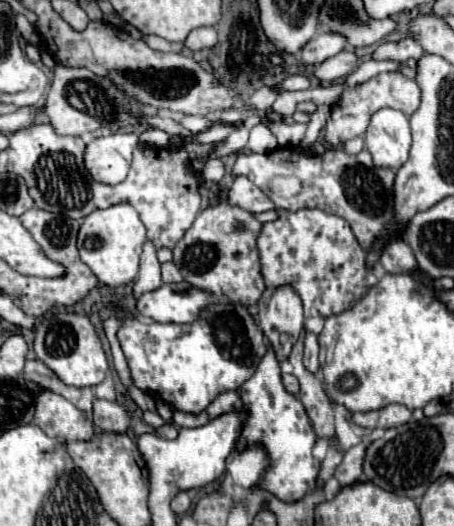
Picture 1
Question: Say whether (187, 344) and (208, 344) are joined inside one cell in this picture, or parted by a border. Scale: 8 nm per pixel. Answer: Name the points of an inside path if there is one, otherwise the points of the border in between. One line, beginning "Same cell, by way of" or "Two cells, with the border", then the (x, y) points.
Same cell, by way of (196, 342)

